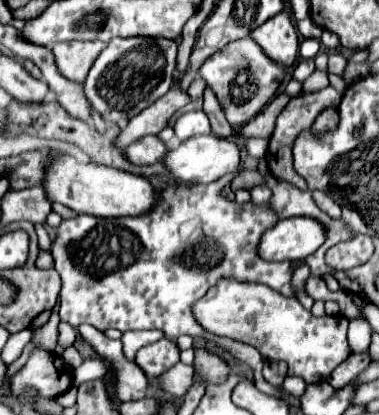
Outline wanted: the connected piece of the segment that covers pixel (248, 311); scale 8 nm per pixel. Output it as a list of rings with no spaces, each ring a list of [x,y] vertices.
[[[222,280],[194,304],[192,312],[208,332],[250,344],[264,360],[286,362],[288,376],[300,376],[308,384],[326,380],[332,370],[352,354],[346,338],[346,316],[314,316],[296,298],[284,298],[264,284]]]

